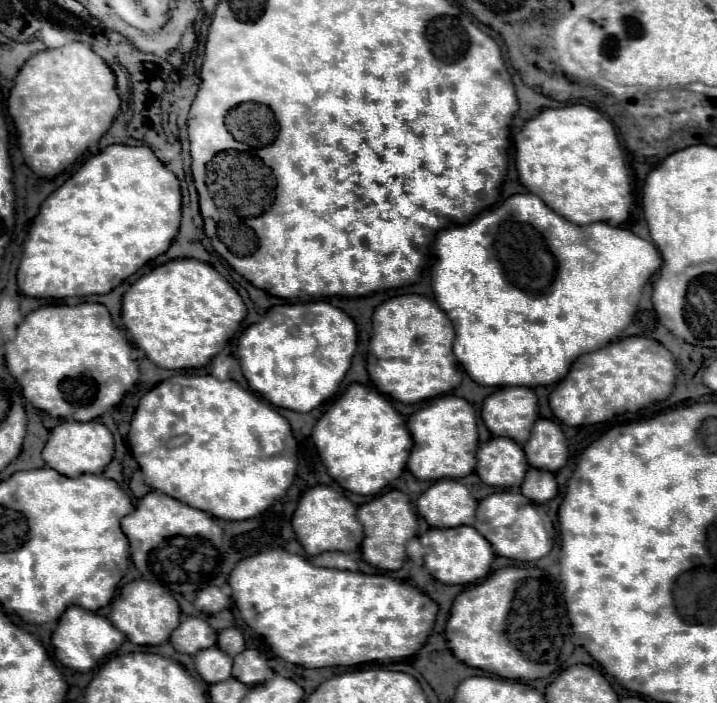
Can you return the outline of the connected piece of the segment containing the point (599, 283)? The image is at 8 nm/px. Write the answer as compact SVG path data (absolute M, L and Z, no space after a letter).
M532 193L512 195L502 205L482 211L466 225L442 229L438 233L434 249L436 249L436 263L432 265L432 289L434 289L434 299L436 299L438 307L448 315L448 319L454 325L454 331L456 331L454 355L476 383L488 385L488 387L506 387L506 385L538 387L538 385L554 385L558 381L562 381L576 357L596 351L596 349L602 349L622 335L622 331L630 325L630 321L636 313L636 305L642 295L642 287L662 265L662 257L656 251L656 247L650 241L640 239L632 231L612 227L608 223L592 223L586 227L578 227L574 223L568 223L560 215L556 215L552 209L548 209L544 205L544 201L540 197L536 197Z

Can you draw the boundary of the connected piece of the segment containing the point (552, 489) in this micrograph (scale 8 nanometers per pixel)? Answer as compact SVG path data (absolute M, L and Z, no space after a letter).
M534 467L528 469L526 479L522 483L522 495L526 495L532 503L544 505L556 497L556 479L550 471L538 471Z

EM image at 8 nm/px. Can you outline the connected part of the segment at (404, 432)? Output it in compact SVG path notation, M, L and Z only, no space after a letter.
M352 383L318 419L312 431L314 445L328 469L328 475L346 491L378 495L396 481L410 455L412 439L402 415L374 387Z

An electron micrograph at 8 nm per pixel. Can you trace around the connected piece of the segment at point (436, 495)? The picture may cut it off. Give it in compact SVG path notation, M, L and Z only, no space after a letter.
M440 479L420 495L416 509L430 527L460 527L474 523L476 501L462 483Z

